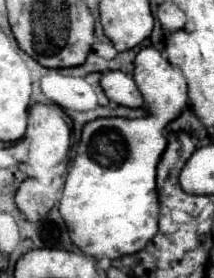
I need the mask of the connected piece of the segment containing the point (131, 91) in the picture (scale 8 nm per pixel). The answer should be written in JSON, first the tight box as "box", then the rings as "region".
{"box":[101,70,143,108],"region":[[[109,70],[101,76],[101,88],[105,92],[105,96],[121,106],[129,106],[129,108],[141,108],[143,106],[143,98],[133,82],[133,78],[121,70]]]}

